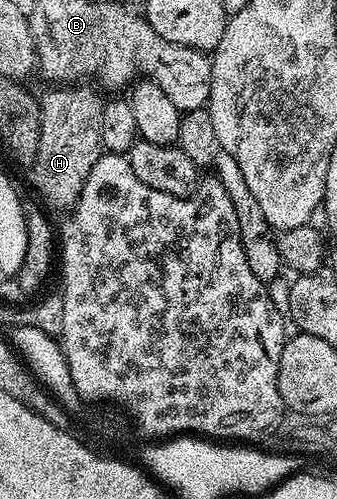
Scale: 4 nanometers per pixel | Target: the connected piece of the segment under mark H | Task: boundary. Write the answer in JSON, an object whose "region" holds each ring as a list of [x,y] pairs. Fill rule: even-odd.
{"region":[[[59,85],[51,89],[55,91],[47,91],[44,95],[38,96],[39,112],[41,113],[41,145],[37,145],[37,157],[33,164],[36,187],[34,190],[42,196],[45,203],[45,198],[47,198],[46,206],[48,208],[70,209],[74,207],[93,165],[97,165],[100,155],[104,154],[101,141],[101,117],[105,99],[104,96],[98,95],[100,92],[94,86],[92,87],[91,85]]]}

